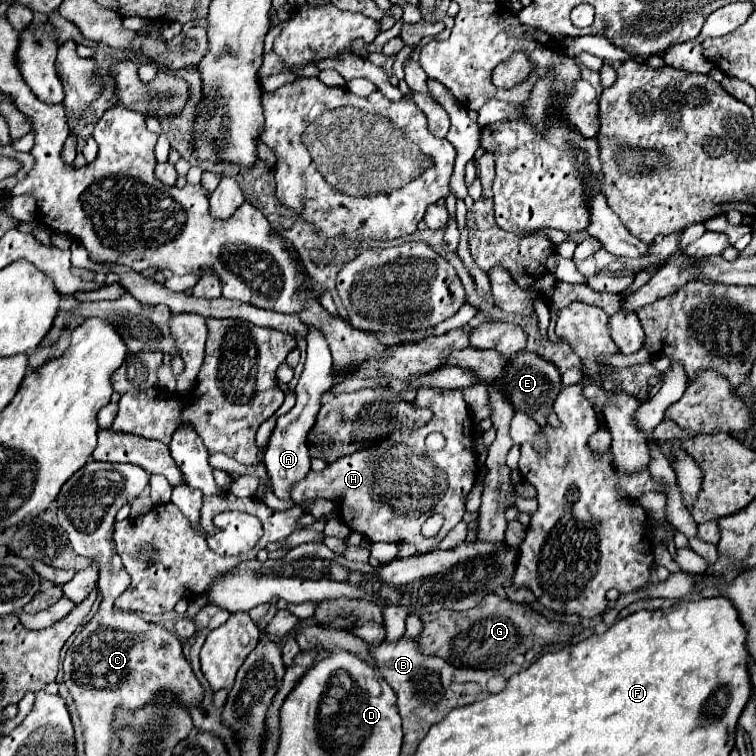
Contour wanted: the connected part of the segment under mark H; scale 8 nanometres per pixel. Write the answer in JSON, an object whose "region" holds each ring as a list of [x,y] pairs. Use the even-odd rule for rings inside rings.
{"region":[[[423,387],[417,391],[411,405],[417,405],[417,409],[429,409],[433,413],[431,421],[417,429],[401,429],[391,437],[385,437],[385,441],[373,441],[367,449],[359,449],[353,455],[327,463],[323,471],[309,471],[305,479],[293,485],[291,499],[301,503],[313,497],[337,497],[343,523],[369,541],[395,545],[409,543],[415,545],[419,553],[437,547],[463,519],[465,497],[477,481],[479,467],[475,457],[473,421],[461,391],[433,391]],[[433,431],[445,437],[445,447],[441,451],[429,451],[425,447],[425,437]],[[433,513],[441,513],[445,525],[435,537],[427,539],[421,535],[421,525]]]}

